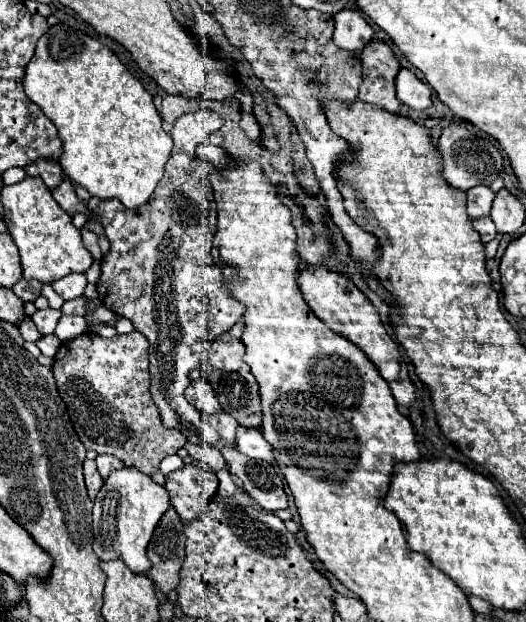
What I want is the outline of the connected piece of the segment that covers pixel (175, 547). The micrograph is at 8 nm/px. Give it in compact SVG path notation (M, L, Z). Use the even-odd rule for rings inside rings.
M173 508L161 516L149 542L147 556L153 562L147 576L155 582L155 586L165 594L175 590L179 586L179 572L185 556L185 534L183 522Z

